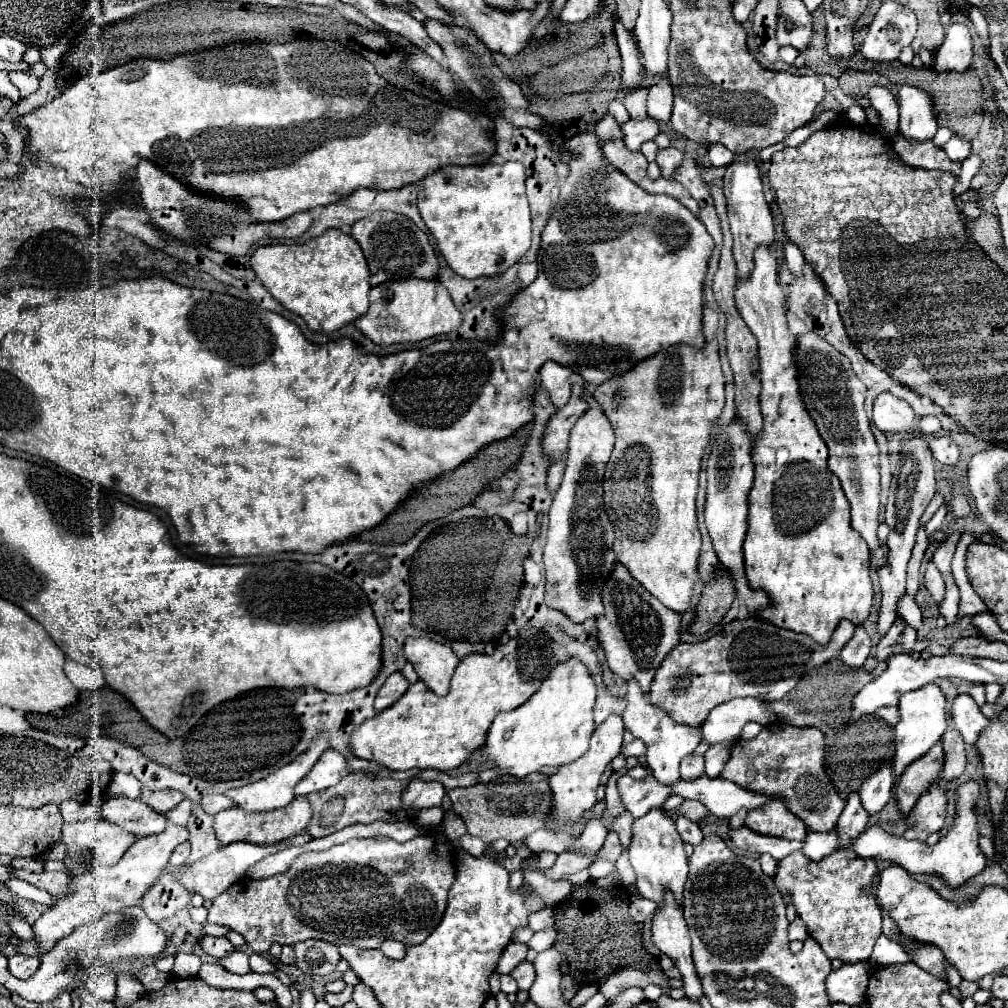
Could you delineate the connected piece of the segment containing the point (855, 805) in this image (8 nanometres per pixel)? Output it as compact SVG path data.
M851 793L847 799L847 807L843 809L839 821L837 821L837 841L839 841L839 849L847 849L851 847L851 839L855 839L855 835L859 835L859 831L863 831L863 827L867 825L869 815L865 813L859 795Z

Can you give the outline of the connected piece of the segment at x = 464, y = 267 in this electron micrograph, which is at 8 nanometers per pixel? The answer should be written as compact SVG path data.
M519 161L501 165L447 165L421 183L419 213L437 241L447 265L465 279L491 277L517 263L531 245L531 213L525 195L525 167Z

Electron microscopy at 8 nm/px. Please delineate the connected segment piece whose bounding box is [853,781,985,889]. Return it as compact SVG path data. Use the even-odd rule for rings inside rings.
M969 781L959 787L957 793L957 817L955 825L949 833L941 837L937 845L927 845L919 841L907 841L903 837L895 837L891 833L885 833L881 827L869 827L865 829L859 839L853 841L853 849L869 859L891 859L909 873L921 873L921 875L937 875L941 877L951 889L959 889L967 883L967 879L975 877L979 871L985 869L985 855L979 849L979 829L977 829L977 817L973 813L973 803L979 797L977 783Z

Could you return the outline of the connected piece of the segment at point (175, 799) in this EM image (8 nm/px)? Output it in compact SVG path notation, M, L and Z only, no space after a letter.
M141 789L141 797L143 803L147 803L153 811L157 813L167 813L169 809L173 809L175 805L179 805L183 801L183 795L179 795L179 791L149 791L149 789Z

